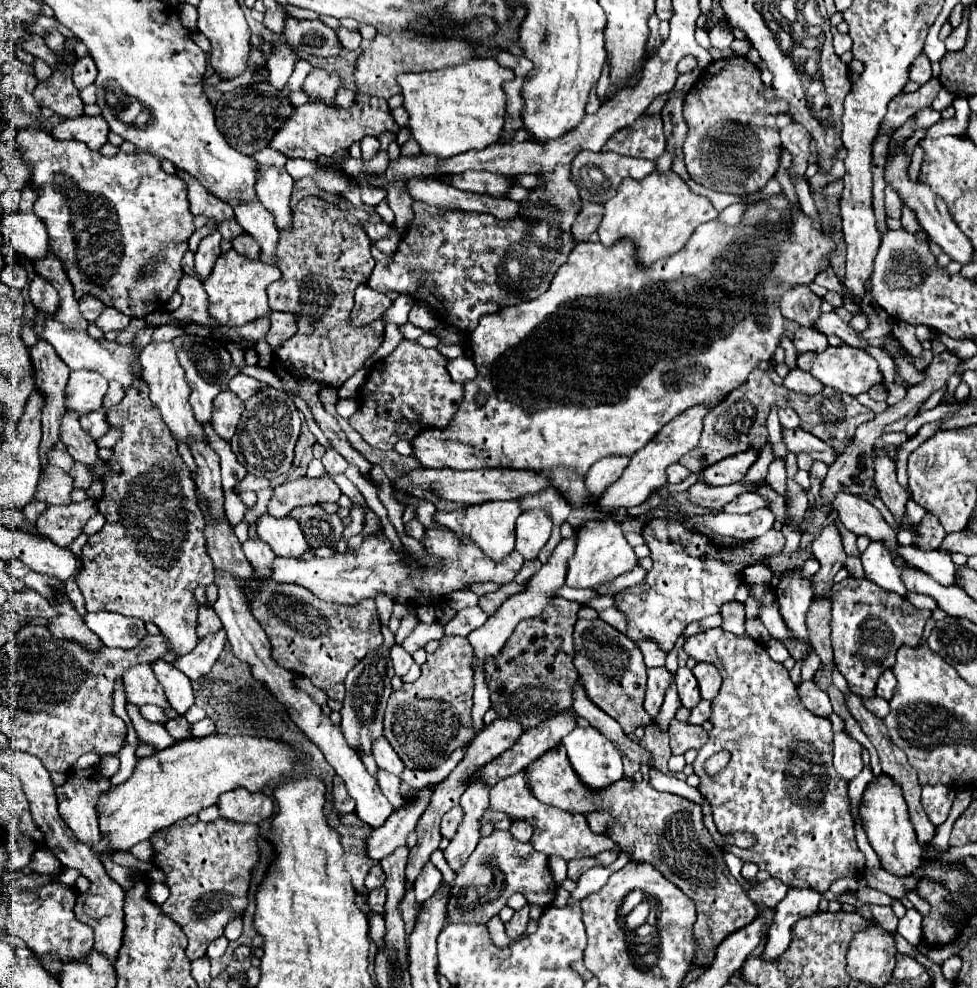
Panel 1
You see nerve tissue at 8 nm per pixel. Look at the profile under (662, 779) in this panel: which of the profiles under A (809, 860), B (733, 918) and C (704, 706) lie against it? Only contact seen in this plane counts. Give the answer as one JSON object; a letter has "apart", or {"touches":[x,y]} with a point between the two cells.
{"A":{"touches":[701,793]},"B":{"touches":[674,793]},"C":"apart"}

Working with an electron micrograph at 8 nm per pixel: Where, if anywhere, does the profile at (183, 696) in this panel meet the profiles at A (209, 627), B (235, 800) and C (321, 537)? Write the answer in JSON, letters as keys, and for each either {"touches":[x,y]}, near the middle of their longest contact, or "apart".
{"A":"apart","B":"apart","C":"apart"}

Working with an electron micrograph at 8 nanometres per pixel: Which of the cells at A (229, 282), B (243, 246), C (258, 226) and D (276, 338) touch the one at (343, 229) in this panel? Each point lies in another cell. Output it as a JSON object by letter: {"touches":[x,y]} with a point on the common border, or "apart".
{"A":{"touches":[269,285]},"B":"apart","C":{"touches":[276,248]},"D":{"touches":[295,322]}}

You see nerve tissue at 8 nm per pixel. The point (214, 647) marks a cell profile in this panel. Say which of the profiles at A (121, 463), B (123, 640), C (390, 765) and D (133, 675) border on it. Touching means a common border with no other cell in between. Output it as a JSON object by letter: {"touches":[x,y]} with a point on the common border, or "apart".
{"A":{"touches":[191,649]},"B":"apart","C":"apart","D":"apart"}

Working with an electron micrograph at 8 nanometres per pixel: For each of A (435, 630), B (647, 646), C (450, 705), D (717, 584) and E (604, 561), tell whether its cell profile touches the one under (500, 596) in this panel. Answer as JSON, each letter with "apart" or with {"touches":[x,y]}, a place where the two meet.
{"A":"apart","B":"apart","C":"apart","D":"apart","E":"apart"}

